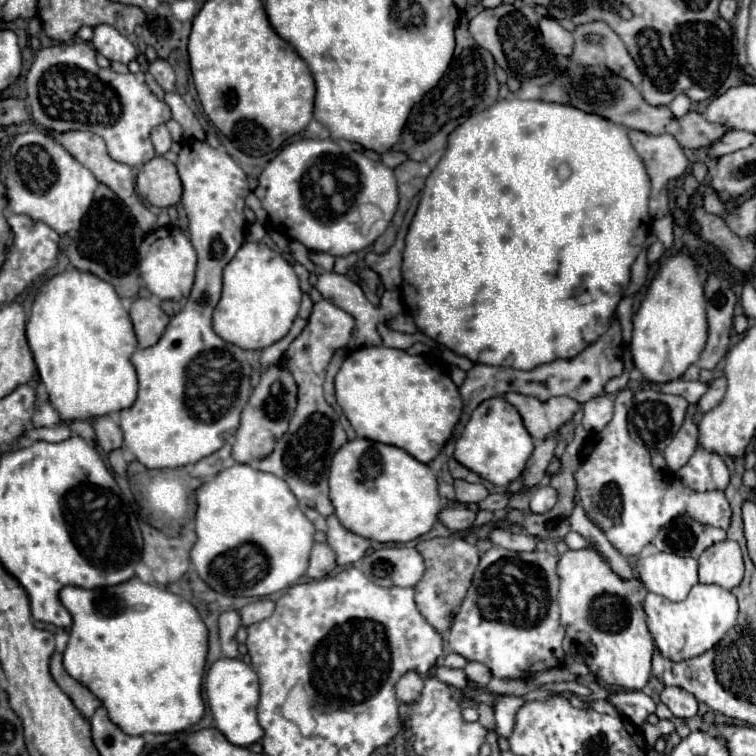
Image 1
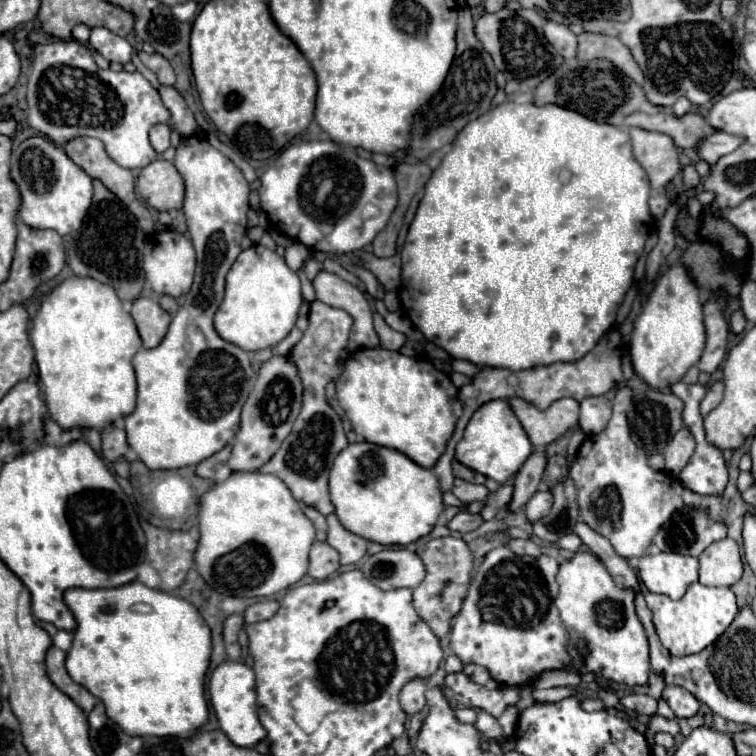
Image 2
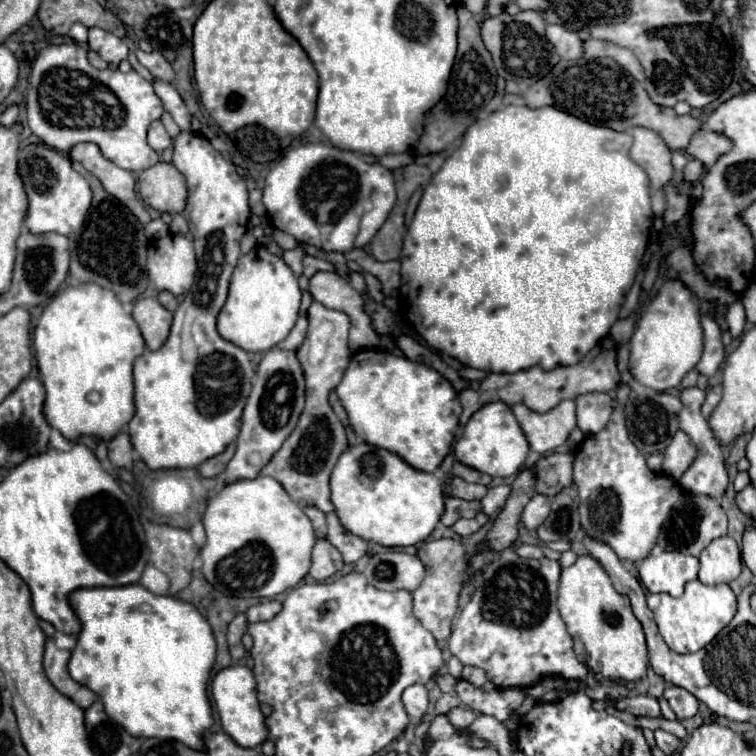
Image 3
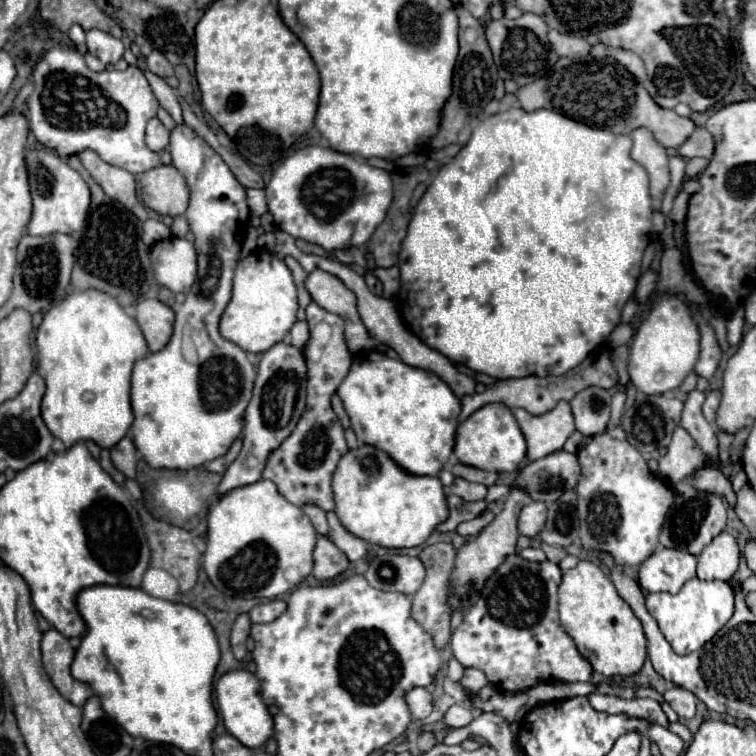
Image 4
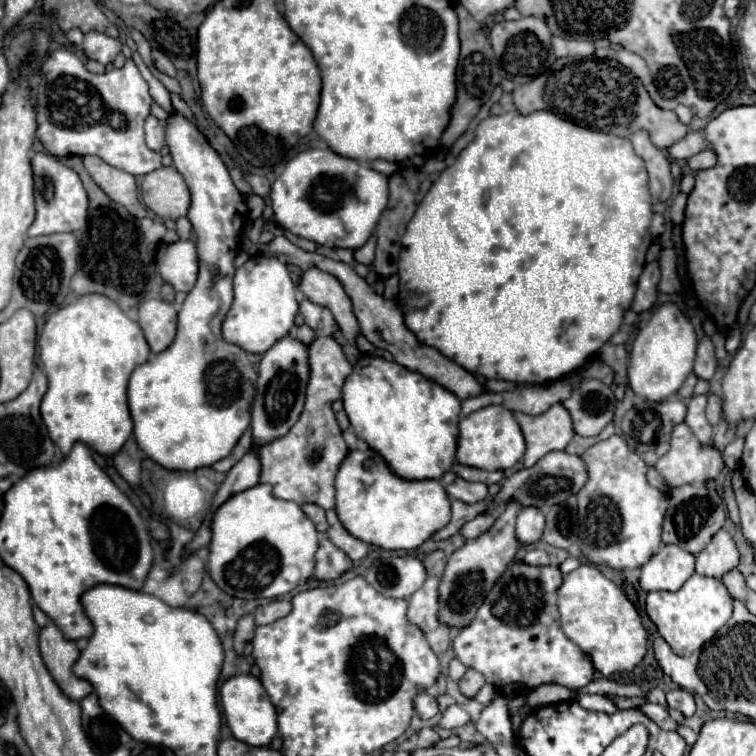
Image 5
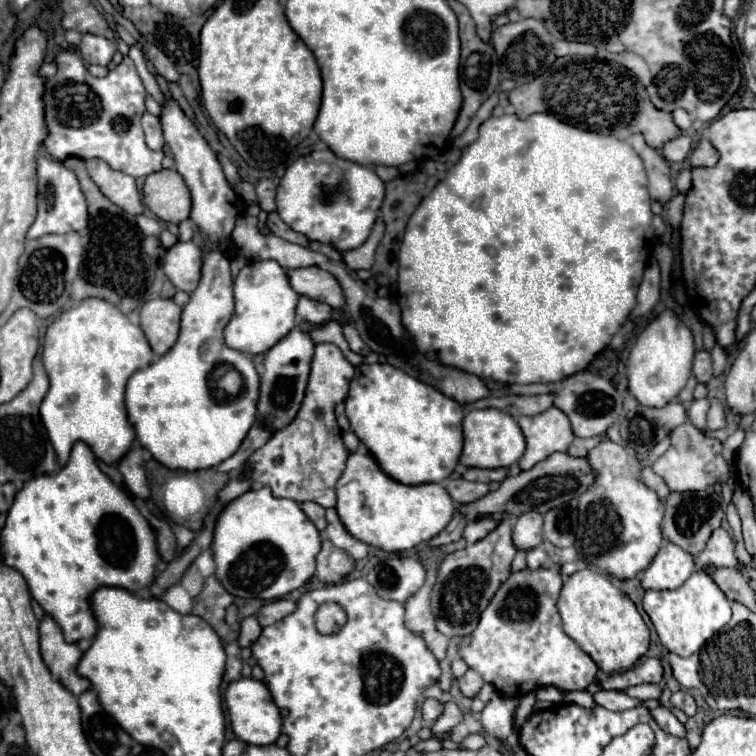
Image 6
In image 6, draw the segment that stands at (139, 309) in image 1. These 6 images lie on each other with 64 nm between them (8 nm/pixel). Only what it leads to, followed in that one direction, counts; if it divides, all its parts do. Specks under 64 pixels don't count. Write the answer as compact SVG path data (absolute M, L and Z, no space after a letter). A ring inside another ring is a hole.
M156 298L142 306L140 324L156 356L166 354L174 346L180 330L180 312L182 308L170 298Z

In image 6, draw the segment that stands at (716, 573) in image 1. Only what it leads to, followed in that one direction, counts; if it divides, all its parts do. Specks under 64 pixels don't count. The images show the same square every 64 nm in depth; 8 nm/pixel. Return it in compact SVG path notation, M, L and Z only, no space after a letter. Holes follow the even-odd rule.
M716 528L704 548L704 552L700 552L700 556L696 558L696 566L702 570L704 564L716 564L718 568L722 566L730 566L734 568L736 556L734 556L734 542L730 538L730 534L724 528Z

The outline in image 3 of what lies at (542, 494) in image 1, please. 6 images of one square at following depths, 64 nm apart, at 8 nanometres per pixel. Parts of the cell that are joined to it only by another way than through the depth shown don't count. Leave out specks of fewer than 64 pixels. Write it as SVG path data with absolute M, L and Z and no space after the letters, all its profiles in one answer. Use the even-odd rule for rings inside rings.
M534 496L526 504L520 520L526 530L536 530L540 524L544 524L544 520L548 518L548 512L550 512L550 500L546 496Z

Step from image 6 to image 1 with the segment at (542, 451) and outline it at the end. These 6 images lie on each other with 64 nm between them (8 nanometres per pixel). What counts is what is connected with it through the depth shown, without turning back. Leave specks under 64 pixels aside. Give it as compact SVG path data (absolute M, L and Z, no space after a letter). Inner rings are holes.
M508 394L504 396L522 416L522 422L534 440L550 438L560 426L570 422L578 412L578 402L568 396L556 396L548 402L540 402L532 396Z

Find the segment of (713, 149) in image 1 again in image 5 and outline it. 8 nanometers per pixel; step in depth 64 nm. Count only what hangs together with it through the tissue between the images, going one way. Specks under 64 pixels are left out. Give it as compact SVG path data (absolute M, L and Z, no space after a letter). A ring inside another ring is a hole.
M688 132L682 140L678 140L676 144L672 144L668 148L668 154L670 154L672 160L688 160L696 152L704 150L706 146L708 146L708 142L704 140L702 132Z

